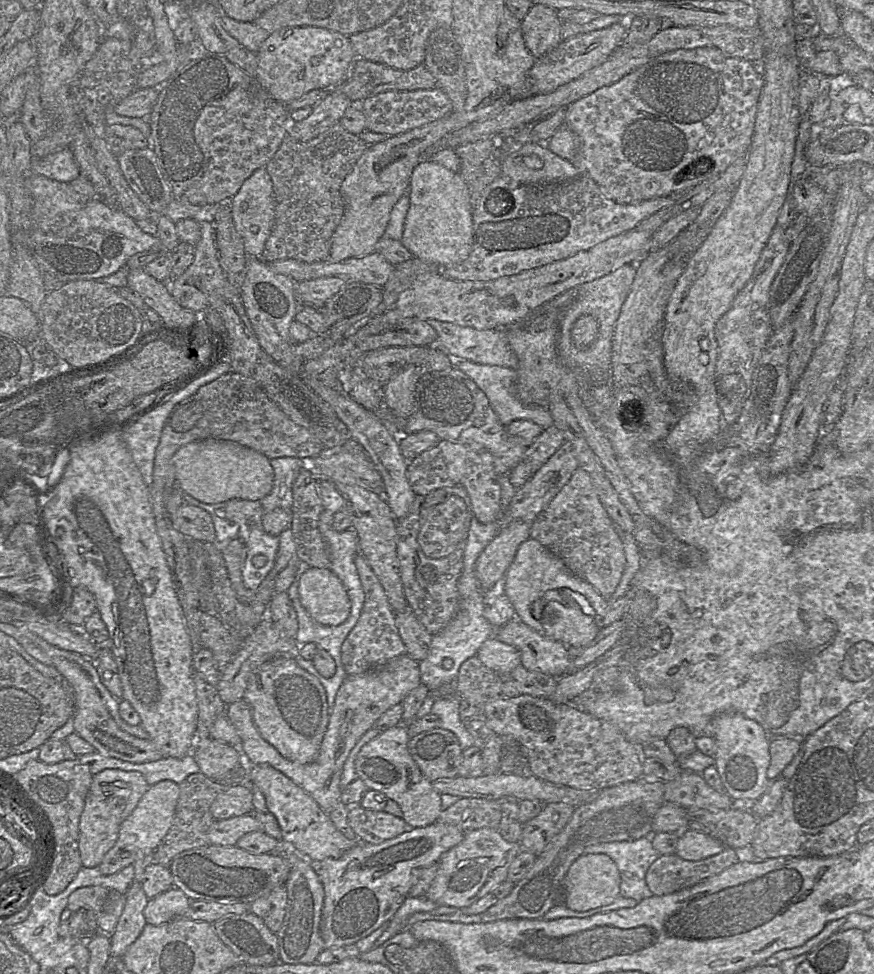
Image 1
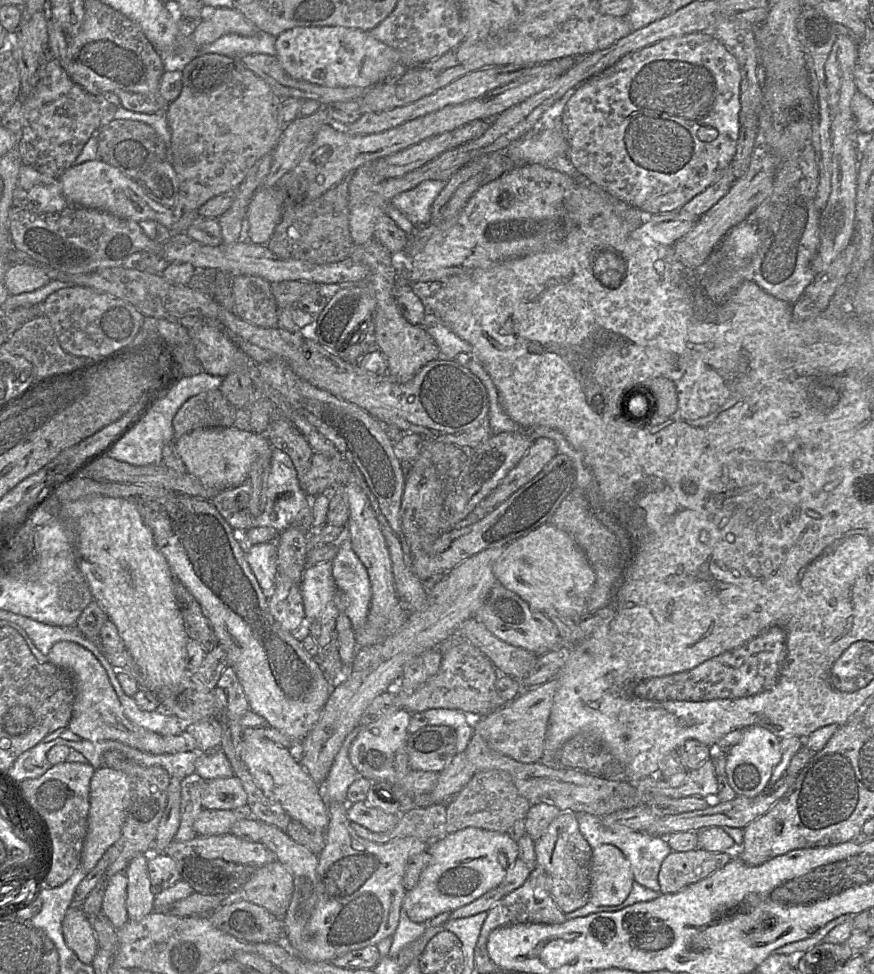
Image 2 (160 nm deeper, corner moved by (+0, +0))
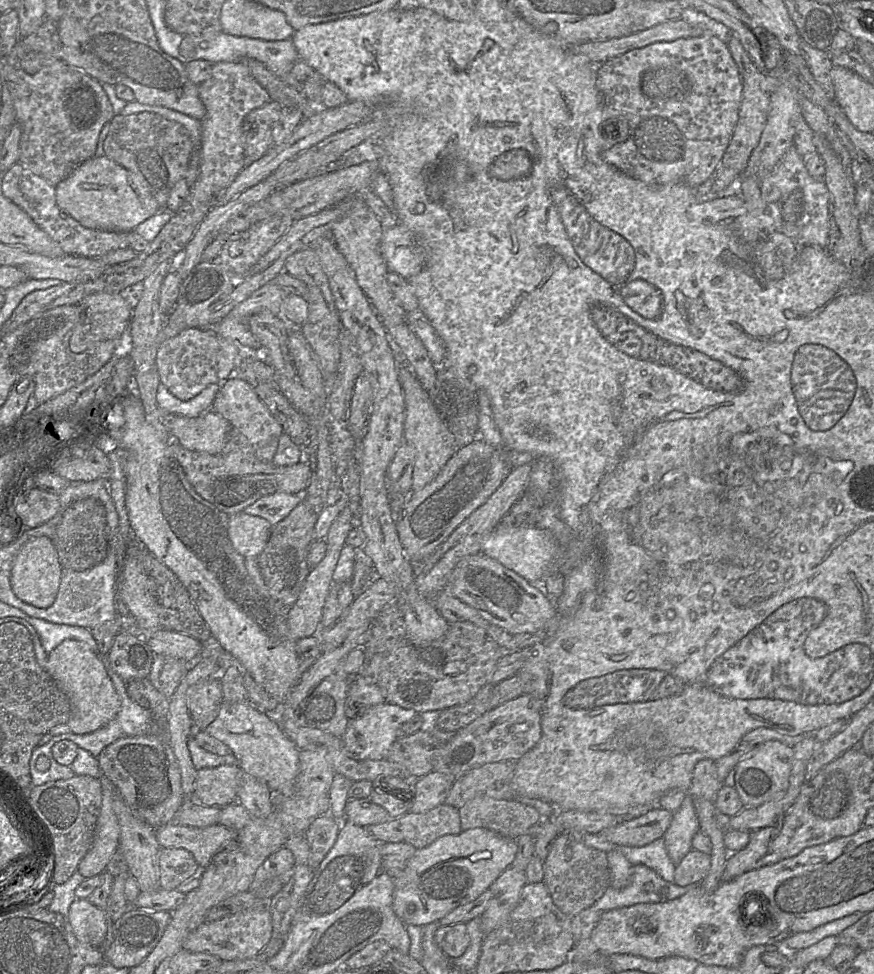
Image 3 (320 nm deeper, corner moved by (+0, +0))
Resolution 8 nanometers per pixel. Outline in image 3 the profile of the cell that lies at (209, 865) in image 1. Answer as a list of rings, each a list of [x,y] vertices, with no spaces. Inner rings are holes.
[[[176,821],[156,828],[161,848],[189,851],[200,868],[205,869],[213,856],[237,840],[238,831],[219,823],[207,827],[181,825]]]

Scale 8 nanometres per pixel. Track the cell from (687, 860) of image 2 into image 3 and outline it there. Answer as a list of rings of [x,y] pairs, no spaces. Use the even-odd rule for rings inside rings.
[[[692,849],[675,867],[673,883],[678,886],[700,883],[709,874],[711,855]]]

